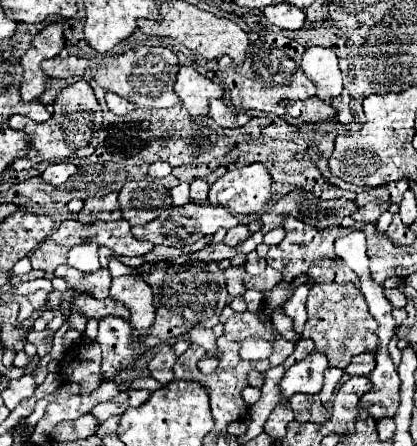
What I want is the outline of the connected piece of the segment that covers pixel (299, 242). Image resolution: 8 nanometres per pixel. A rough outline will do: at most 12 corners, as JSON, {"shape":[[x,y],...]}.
{"shape":[[285,217],[285,239],[267,253],[283,283],[263,293],[281,307],[295,277],[320,260],[333,260],[333,241],[355,227],[317,229]]}

